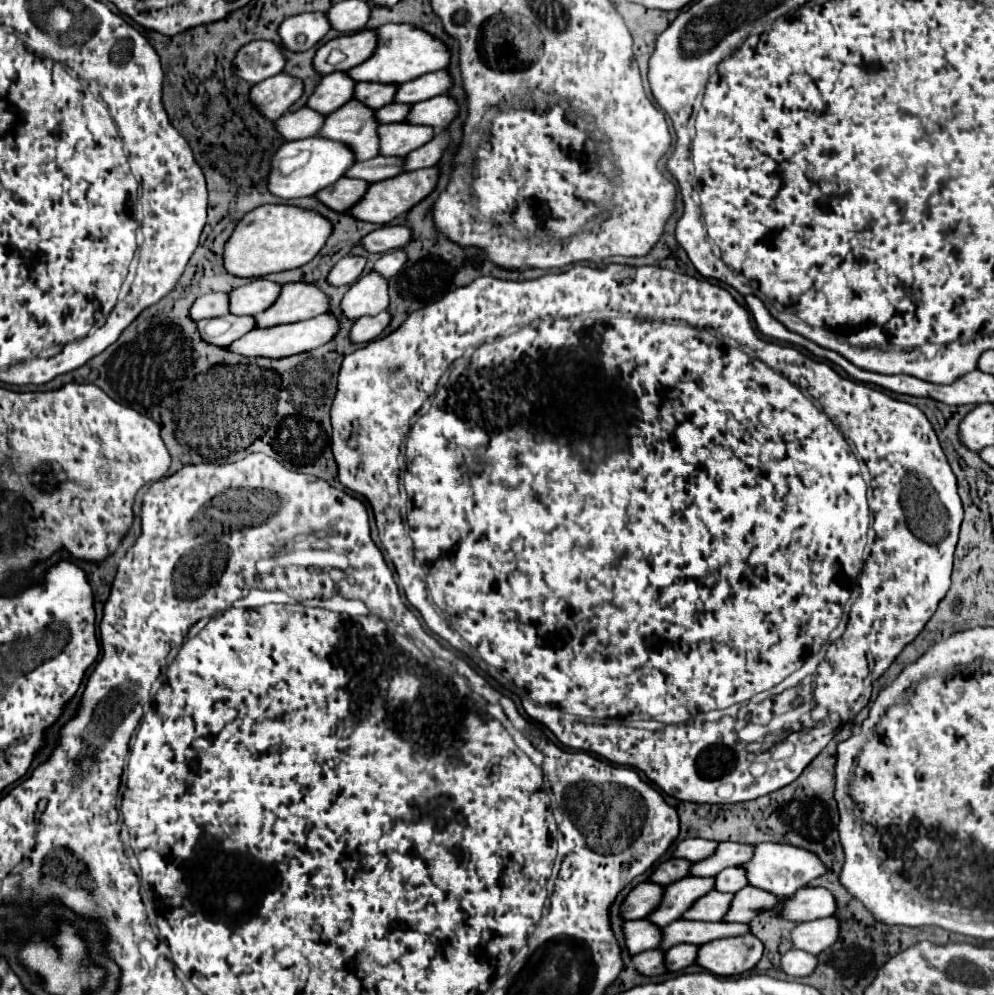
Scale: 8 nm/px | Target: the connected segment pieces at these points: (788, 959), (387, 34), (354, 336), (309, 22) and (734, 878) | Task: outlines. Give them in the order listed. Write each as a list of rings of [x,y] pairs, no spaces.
[[[791,949],[783,955],[781,959],[781,969],[787,975],[793,977],[805,977],[811,975],[813,969],[817,969],[817,955],[813,953],[803,953],[801,949]]]
[[[389,23],[389,25],[381,25],[377,27],[379,33],[379,47],[377,51],[363,61],[361,65],[349,69],[351,77],[359,83],[359,81],[379,81],[379,83],[407,83],[413,81],[425,73],[431,71],[439,71],[449,67],[451,63],[451,51],[447,49],[447,45],[431,35],[431,33],[423,33],[423,29],[411,25],[411,23]]]
[[[383,311],[375,317],[361,317],[359,321],[355,321],[355,325],[351,329],[351,341],[355,341],[355,343],[371,341],[371,339],[379,337],[385,331],[385,327],[389,327],[389,323],[391,323],[389,311]]]
[[[315,11],[315,13],[303,13],[285,19],[279,27],[279,35],[281,35],[281,43],[289,51],[297,53],[317,45],[327,35],[329,29],[331,23],[327,21],[327,13]]]
[[[743,867],[723,869],[723,871],[715,877],[715,889],[719,889],[719,891],[737,893],[737,891],[743,889],[745,885],[747,885],[747,873],[743,873]]]

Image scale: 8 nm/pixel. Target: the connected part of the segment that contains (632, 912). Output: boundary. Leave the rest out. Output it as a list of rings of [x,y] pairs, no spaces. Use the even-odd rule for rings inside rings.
[[[653,881],[639,883],[627,895],[627,899],[621,905],[623,919],[645,919],[661,903],[663,893],[665,893],[665,887],[663,885],[657,885]]]

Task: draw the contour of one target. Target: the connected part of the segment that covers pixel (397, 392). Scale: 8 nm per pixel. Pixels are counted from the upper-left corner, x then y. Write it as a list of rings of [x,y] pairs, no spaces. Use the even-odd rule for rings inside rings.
[[[577,263],[577,264],[574,264],[574,265],[572,265],[572,266],[571,266],[571,267],[570,267],[570,268],[569,268],[569,269],[567,269],[567,271],[561,271],[561,273],[551,273],[551,272],[548,272],[548,273],[547,273],[547,275],[543,275],[543,277],[539,277],[539,279],[531,279],[531,281],[511,281],[511,280],[509,280],[509,281],[508,281],[508,280],[503,280],[503,279],[495,279],[495,277],[479,277],[479,279],[475,279],[475,281],[473,281],[473,283],[469,283],[469,285],[465,285],[465,287],[459,287],[459,289],[455,289],[455,291],[451,291],[451,293],[447,293],[447,295],[445,295],[445,297],[443,297],[443,299],[439,299],[439,301],[435,301],[435,303],[431,303],[431,305],[429,305],[429,307],[423,307],[423,309],[419,309],[419,311],[413,311],[413,313],[411,313],[411,315],[409,315],[409,317],[407,317],[407,319],[405,319],[405,323],[403,323],[403,325],[401,325],[401,327],[399,327],[399,329],[397,329],[397,331],[393,331],[393,333],[389,333],[389,335],[387,335],[387,337],[381,337],[381,339],[375,339],[375,341],[371,341],[371,345],[369,345],[369,353],[367,353],[367,345],[365,345],[365,347],[361,347],[361,349],[357,349],[357,351],[355,351],[355,353],[351,353],[351,355],[347,355],[347,357],[345,357],[345,359],[343,359],[343,365],[341,365],[341,371],[339,371],[339,379],[337,379],[337,395],[335,395],[335,399],[333,399],[333,405],[331,405],[331,423],[333,423],[333,443],[331,443],[331,447],[333,447],[333,455],[335,455],[335,461],[337,461],[337,467],[339,467],[339,481],[341,481],[341,483],[343,483],[343,485],[345,485],[345,487],[347,487],[347,489],[351,489],[351,491],[355,491],[355,493],[361,493],[361,495],[363,495],[363,497],[365,497],[365,499],[367,499],[367,501],[369,501],[369,505],[371,505],[371,509],[373,509],[373,515],[375,515],[375,525],[377,525],[377,531],[379,531],[379,539],[381,539],[381,543],[383,543],[383,547],[385,547],[385,551],[387,551],[387,555],[389,555],[389,559],[391,559],[391,563],[393,563],[393,569],[395,569],[395,575],[397,575],[397,581],[399,581],[399,583],[401,583],[401,587],[403,587],[403,591],[405,591],[405,595],[407,595],[407,599],[409,599],[409,603],[411,603],[411,605],[413,605],[413,607],[415,607],[415,609],[417,609],[417,611],[419,611],[419,613],[421,613],[421,615],[423,615],[423,619],[425,619],[425,623],[427,623],[427,627],[429,627],[429,629],[431,629],[431,631],[433,631],[433,633],[437,633],[437,635],[439,635],[439,637],[443,637],[443,639],[445,639],[445,641],[449,641],[449,643],[451,643],[451,645],[453,645],[453,647],[459,647],[459,649],[463,649],[463,643],[461,643],[461,641],[463,641],[463,639],[465,639],[465,641],[469,641],[469,643],[471,643],[471,651],[470,651],[470,653],[469,653],[469,654],[468,654],[468,655],[466,655],[466,654],[465,654],[465,655],[464,655],[464,656],[465,656],[465,657],[467,657],[467,658],[481,658],[481,659],[483,659],[483,661],[485,661],[485,663],[489,663],[489,665],[493,665],[493,667],[497,667],[497,669],[499,669],[499,671],[501,671],[501,673],[503,673],[503,677],[507,677],[507,679],[509,679],[509,681],[511,681],[511,683],[513,683],[513,685],[515,685],[515,687],[519,687],[519,697],[521,697],[521,703],[523,703],[523,709],[525,709],[525,711],[527,711],[527,715],[529,715],[529,717],[531,717],[531,719],[535,719],[535,721],[539,721],[539,723],[543,723],[543,725],[547,725],[547,727],[549,727],[549,729],[551,729],[551,731],[553,731],[553,733],[555,733],[555,737],[557,737],[557,739],[559,739],[559,741],[561,741],[561,743],[563,743],[563,745],[565,745],[565,747],[571,747],[571,749],[581,749],[581,751],[591,751],[591,753],[597,753],[597,755],[601,755],[601,757],[605,757],[605,759],[607,759],[607,761],[611,761],[611,763],[617,763],[617,765],[627,765],[627,767],[635,767],[635,769],[639,769],[639,771],[643,771],[643,773],[645,773],[645,775],[647,775],[647,777],[649,777],[649,779],[651,779],[651,781],[653,781],[653,783],[655,783],[655,785],[659,785],[659,787],[661,787],[661,789],[663,789],[663,791],[665,791],[665,793],[667,793],[667,795],[671,795],[671,797],[675,797],[675,799],[681,799],[681,801],[691,801],[691,803],[739,803],[739,801],[749,801],[749,799],[757,799],[757,797],[761,797],[761,795],[767,795],[767,793],[771,793],[771,791],[775,791],[775,789],[781,789],[781,787],[785,787],[785,785],[787,785],[787,783],[791,783],[791,781],[795,781],[795,779],[797,779],[797,777],[799,777],[799,775],[801,775],[801,771],[803,771],[803,769],[805,769],[805,767],[807,767],[807,765],[809,765],[809,763],[811,763],[811,761],[813,761],[813,757],[815,757],[815,755],[817,755],[817,753],[819,753],[819,751],[821,751],[821,749],[823,749],[823,747],[825,747],[825,745],[827,745],[827,743],[829,743],[829,741],[831,741],[831,739],[833,739],[833,735],[835,735],[835,731],[837,731],[837,727],[839,727],[839,725],[841,725],[841,723],[845,723],[845,721],[849,721],[849,719],[851,719],[851,715],[853,715],[853,717],[855,717],[855,715],[857,715],[857,713],[859,713],[859,711],[861,711],[861,709],[863,709],[863,707],[865,707],[865,705],[867,705],[867,703],[869,703],[869,697],[871,697],[871,691],[873,691],[873,681],[877,681],[877,679],[879,679],[879,677],[881,677],[881,675],[883,675],[883,673],[885,673],[885,671],[887,671],[887,667],[889,667],[889,665],[891,665],[891,663],[893,663],[893,661],[895,661],[895,657],[897,657],[897,655],[899,655],[899,653],[901,653],[901,651],[903,651],[903,647],[905,647],[905,645],[907,645],[907,643],[911,643],[911,641],[913,641],[913,639],[915,639],[915,637],[917,637],[917,635],[919,635],[919,633],[921,633],[921,629],[923,629],[923,627],[925,627],[925,623],[927,623],[927,621],[929,621],[929,619],[931,619],[931,615],[933,615],[933,613],[935,613],[935,609],[937,609],[937,605],[939,605],[939,601],[941,601],[941,599],[943,599],[943,597],[945,597],[945,593],[947,593],[947,591],[949,591],[949,587],[951,587],[951,569],[953,569],[953,551],[955,551],[955,545],[957,545],[957,537],[959,537],[959,525],[961,525],[961,521],[963,521],[963,503],[961,503],[961,499],[959,499],[959,493],[957,493],[957,477],[955,477],[955,473],[953,473],[953,471],[951,471],[951,467],[949,467],[949,463],[947,463],[947,457],[945,457],[945,453],[943,453],[943,449],[941,449],[941,445],[939,445],[939,439],[937,439],[937,435],[935,435],[935,431],[933,431],[933,427],[931,427],[931,425],[929,425],[929,419],[927,419],[927,417],[925,417],[925,413],[923,413],[923,411],[919,411],[919,409],[917,409],[917,407],[915,407],[915,405],[909,405],[909,403],[903,403],[903,401],[897,401],[897,399],[893,399],[893,397],[889,397],[889,395],[887,395],[887,393],[883,393],[883,391],[879,391],[879,389],[873,389],[873,387],[869,387],[869,385],[863,385],[863,383],[859,383],[859,381],[853,381],[853,379],[845,379],[845,377],[841,377],[841,375],[839,375],[839,373],[835,373],[835,371],[833,371],[833,369],[831,369],[831,367],[829,367],[829,365],[827,365],[827,362],[824,362],[824,361],[817,361],[817,359],[810,359],[810,358],[809,358],[809,357],[806,357],[806,356],[804,356],[804,355],[801,355],[801,353],[799,353],[799,351],[798,351],[798,350],[797,350],[797,349],[796,349],[796,348],[795,348],[795,347],[794,347],[794,346],[792,346],[792,345],[784,345],[784,346],[783,346],[783,345],[782,345],[782,344],[780,344],[780,343],[778,343],[778,342],[777,342],[777,344],[776,344],[776,343],[767,343],[767,341],[763,341],[763,339],[759,339],[759,337],[757,337],[757,335],[755,335],[755,331],[753,331],[753,327],[751,327],[751,323],[749,323],[749,313],[747,313],[747,309],[745,309],[745,307],[741,307],[741,305],[739,305],[739,303],[737,303],[737,301],[735,301],[735,299],[733,299],[733,297],[731,297],[731,293],[729,293],[729,291],[727,291],[727,289],[723,289],[723,287],[719,287],[719,285],[715,285],[715,283],[709,283],[709,281],[705,281],[705,279],[693,279],[693,277],[689,277],[689,275],[683,275],[683,273],[675,273],[675,271],[669,271],[669,269],[663,269],[663,267],[629,267],[629,265],[615,265],[615,263],[609,263],[609,265],[607,265],[607,267],[603,267],[603,269],[595,269],[595,267],[591,267],[591,266],[585,266],[585,265],[580,265],[580,264],[578,264],[578,263]],[[451,361],[453,361],[453,369],[451,369],[451,371],[449,371],[449,373],[447,373],[447,375],[443,375],[443,371],[445,371],[445,369],[447,369],[447,367],[449,367],[449,365],[451,365]],[[429,397],[431,397],[431,409],[429,409],[429,411],[427,411],[427,413],[425,413],[425,415],[421,415],[421,417],[419,417],[419,419],[417,419],[417,421],[415,421],[415,425],[411,425],[411,417],[413,417],[413,415],[415,415],[415,413],[417,413],[417,411],[419,411],[419,409],[421,409],[421,405],[423,405],[423,403],[425,403],[425,401],[427,401],[427,399],[429,399]],[[407,429],[409,429],[409,439],[407,439],[407,471],[405,471],[405,489],[407,489],[407,495],[409,495],[409,509],[407,509],[407,523],[409,523],[409,527],[411,527],[411,531],[409,531],[409,535],[411,535],[411,537],[407,537],[407,523],[405,523],[405,519],[403,519],[403,513],[401,513],[401,507],[399,507],[399,463],[397,463],[397,457],[399,457],[399,451],[401,451],[401,447],[402,447],[402,445],[403,445],[403,444],[404,444],[404,441],[405,441],[405,439],[406,439],[406,437],[407,437]],[[869,498],[873,498],[873,503],[871,503],[871,507],[870,507],[870,505],[869,505],[869,501],[868,501],[868,499],[869,499]],[[871,509],[873,509],[873,517],[875,517],[875,523],[873,523],[873,526],[872,526],[872,528],[873,528],[873,529],[875,529],[875,543],[873,543],[873,549],[871,549],[871,553],[869,553],[869,557],[867,557],[867,561],[865,561],[865,563],[863,563],[863,547],[865,547],[865,541],[867,541],[867,529],[869,529],[869,525],[870,525],[870,516],[871,516],[871,514],[872,514],[872,510],[871,510]],[[411,539],[413,539],[413,543],[415,543],[415,557],[417,557],[417,559],[419,559],[419,561],[421,561],[421,565],[423,565],[423,571],[425,571],[425,577],[427,577],[427,587],[429,587],[429,591],[431,591],[431,597],[433,597],[433,601],[435,601],[435,604],[434,604],[434,607],[433,607],[433,603],[431,603],[431,599],[429,599],[429,597],[427,597],[427,589],[423,589],[423,579],[421,579],[421,577],[419,577],[419,575],[417,575],[417,573],[419,573],[419,567],[417,567],[417,563],[415,563],[415,557],[411,557]],[[855,579],[857,579],[857,581],[859,581],[859,597],[857,597],[857,601],[855,601],[855,603],[853,603],[853,607],[851,607],[851,613],[849,613],[849,621],[847,621],[847,627],[845,627],[845,633],[843,633],[843,635],[841,635],[841,637],[839,637],[839,641],[835,641],[835,643],[831,643],[831,645],[829,645],[829,649],[827,649],[827,653],[825,653],[825,657],[823,657],[823,661],[821,661],[821,663],[819,663],[819,667],[817,667],[817,673],[815,673],[815,675],[813,675],[813,697],[815,697],[815,701],[817,701],[817,705],[821,705],[821,707],[825,707],[825,709],[829,709],[829,711],[831,711],[831,713],[837,713],[837,715],[839,715],[839,719],[837,719],[837,721],[833,721],[833,719],[831,719],[831,715],[827,715],[827,717],[825,717],[825,719],[823,719],[823,721],[821,721],[821,725],[819,725],[819,727],[813,727],[813,729],[811,729],[811,735],[813,735],[813,741],[811,741],[811,743],[801,743],[801,741],[799,741],[799,743],[797,743],[797,745],[795,745],[795,753],[793,753],[793,754],[792,754],[792,755],[791,755],[791,756],[789,756],[789,757],[788,757],[788,758],[785,758],[785,757],[779,757],[779,756],[778,756],[778,749],[779,749],[779,745],[780,745],[780,744],[781,744],[781,742],[779,742],[779,743],[776,743],[776,744],[774,744],[774,745],[773,745],[773,746],[772,746],[772,747],[771,747],[771,748],[770,748],[770,749],[768,749],[768,750],[766,750],[766,751],[765,751],[765,749],[764,749],[764,747],[763,747],[763,746],[762,746],[762,744],[755,744],[755,745],[756,745],[756,746],[753,746],[753,744],[750,744],[750,743],[746,743],[746,742],[745,742],[745,741],[741,741],[741,739],[739,739],[739,737],[738,737],[738,732],[737,732],[737,737],[726,737],[726,726],[717,726],[717,723],[707,723],[707,722],[709,722],[709,721],[708,721],[708,717],[706,717],[706,718],[705,718],[705,716],[707,716],[707,715],[706,715],[706,714],[708,714],[708,712],[707,712],[707,713],[705,713],[705,711],[709,711],[709,712],[710,712],[710,715],[711,715],[711,709],[723,709],[723,707],[731,707],[731,705],[735,705],[735,703],[743,703],[743,701],[749,701],[749,699],[751,699],[751,697],[753,697],[753,695],[757,695],[757,693],[761,693],[761,691],[767,691],[767,689],[771,689],[771,687],[775,687],[775,685],[777,685],[777,683],[781,683],[781,681],[783,681],[783,679],[785,679],[785,677],[787,677],[787,675],[791,675],[791,673],[793,673],[793,671],[797,671],[797,669],[799,669],[799,667],[801,667],[801,665],[803,665],[803,661],[805,661],[805,659],[807,659],[807,657],[809,657],[809,655],[813,655],[813,653],[817,653],[817,649],[821,649],[821,645],[823,645],[823,643],[825,643],[825,641],[827,641],[827,639],[829,639],[829,633],[831,633],[831,631],[833,631],[833,629],[835,629],[835,627],[837,627],[837,625],[839,625],[839,621],[841,621],[841,615],[843,615],[843,605],[845,605],[845,603],[847,603],[847,599],[849,599],[849,593],[851,593],[851,587],[853,587],[853,581],[855,581]],[[695,715],[696,715],[696,721],[693,721],[693,722],[692,722],[692,721],[690,721],[690,720],[689,720],[689,719],[691,719],[691,717],[695,717]],[[651,719],[653,719],[653,721],[661,721],[661,723],[665,723],[665,725],[664,725],[664,727],[663,727],[663,729],[657,729],[657,731],[651,731],[651,729],[650,729],[650,727],[648,727],[648,726],[647,726],[647,722],[648,722],[648,721],[650,721],[650,720],[651,720]]]

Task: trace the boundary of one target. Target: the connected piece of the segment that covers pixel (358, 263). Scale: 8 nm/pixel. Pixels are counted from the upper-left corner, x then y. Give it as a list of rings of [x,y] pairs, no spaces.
[[[343,257],[339,261],[339,265],[335,265],[329,273],[329,283],[339,287],[339,285],[351,285],[359,279],[363,267],[365,267],[367,259],[365,257]]]

